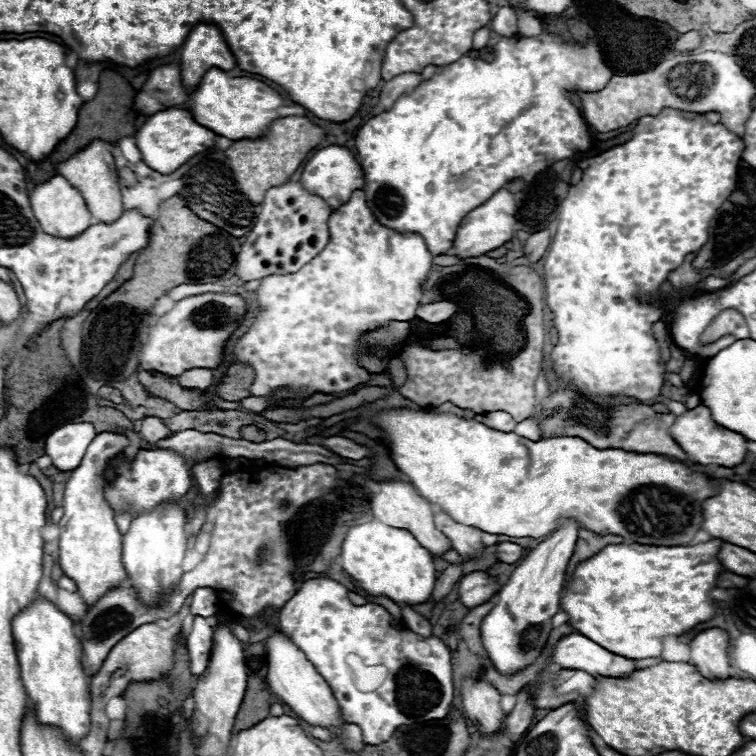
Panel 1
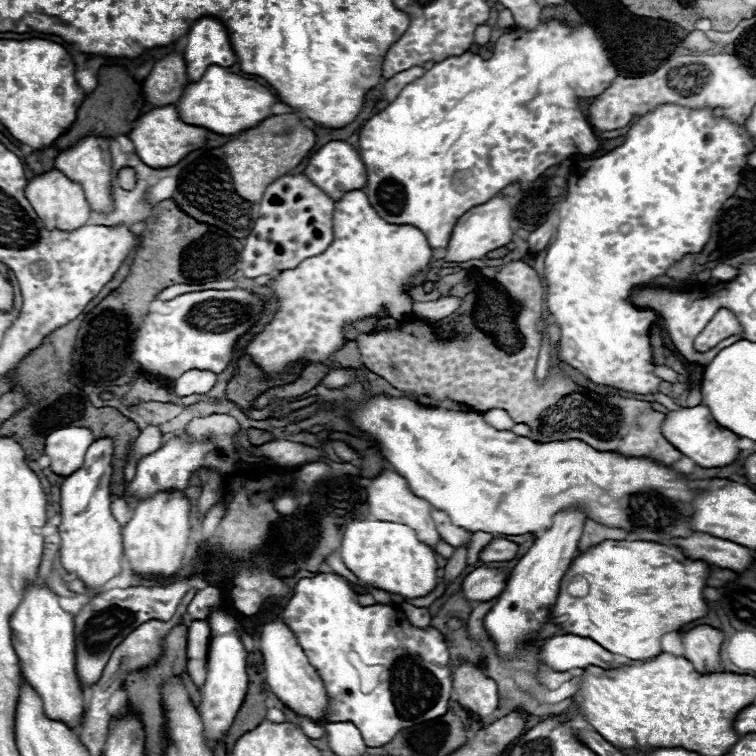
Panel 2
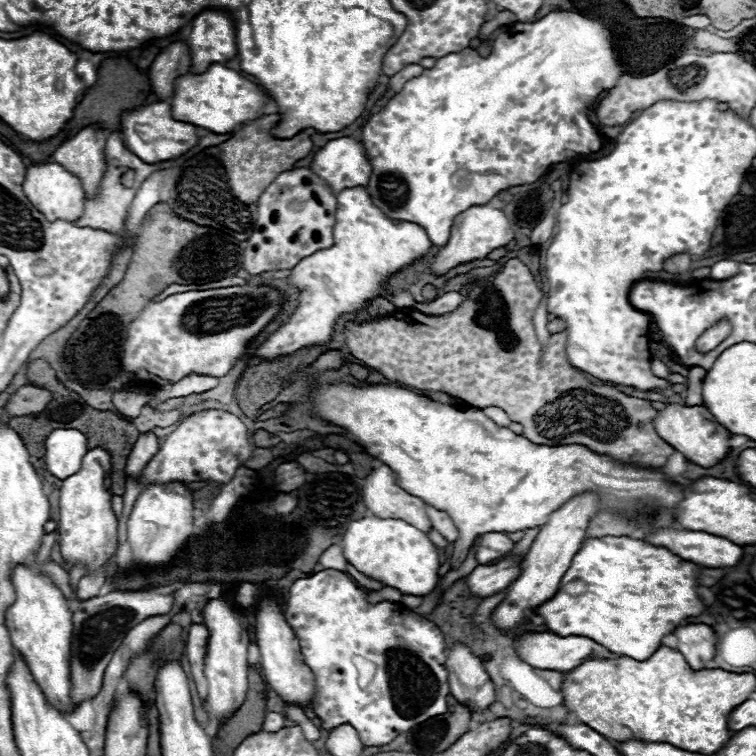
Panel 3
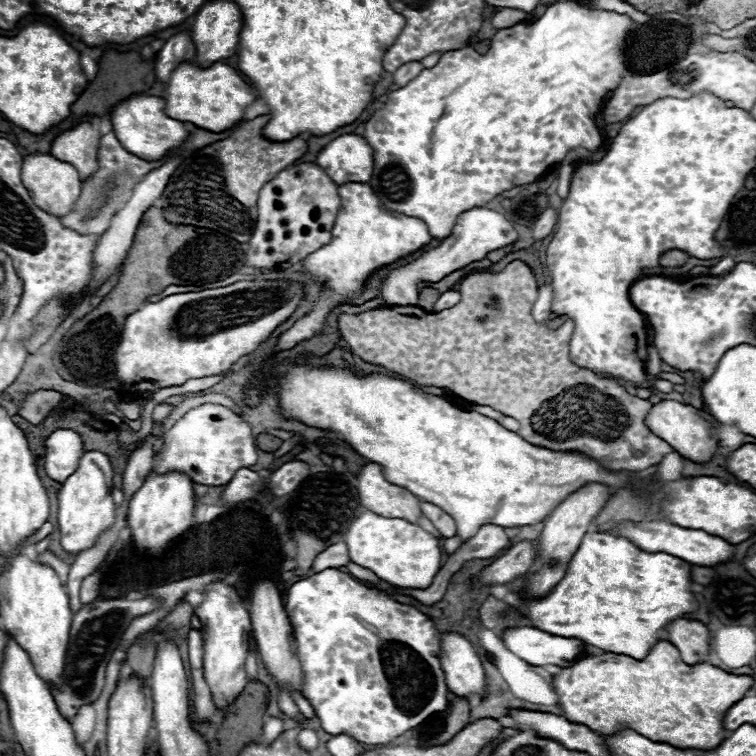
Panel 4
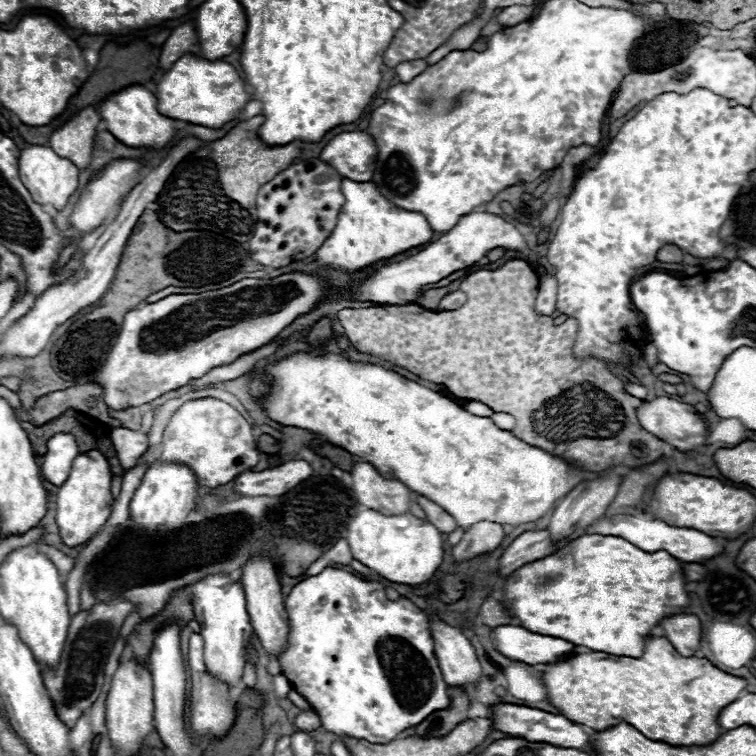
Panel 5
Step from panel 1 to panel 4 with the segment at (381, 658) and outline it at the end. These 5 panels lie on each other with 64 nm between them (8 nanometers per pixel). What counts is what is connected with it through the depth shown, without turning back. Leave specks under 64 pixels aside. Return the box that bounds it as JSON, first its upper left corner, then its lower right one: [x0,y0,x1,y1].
[286,568,448,746]

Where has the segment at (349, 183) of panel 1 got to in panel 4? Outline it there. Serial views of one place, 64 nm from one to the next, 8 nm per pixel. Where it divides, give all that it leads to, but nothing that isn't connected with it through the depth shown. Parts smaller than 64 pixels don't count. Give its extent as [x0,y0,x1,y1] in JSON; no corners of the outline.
[316,134,374,186]

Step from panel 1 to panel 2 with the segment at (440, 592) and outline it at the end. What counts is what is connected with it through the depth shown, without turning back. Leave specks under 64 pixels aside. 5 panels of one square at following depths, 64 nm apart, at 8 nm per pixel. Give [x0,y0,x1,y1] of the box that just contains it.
[444,546,466,582]

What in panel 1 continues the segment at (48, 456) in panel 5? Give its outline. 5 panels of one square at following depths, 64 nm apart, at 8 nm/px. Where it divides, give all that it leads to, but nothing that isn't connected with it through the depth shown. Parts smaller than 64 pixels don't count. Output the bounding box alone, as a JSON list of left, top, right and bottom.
[46,422,96,472]

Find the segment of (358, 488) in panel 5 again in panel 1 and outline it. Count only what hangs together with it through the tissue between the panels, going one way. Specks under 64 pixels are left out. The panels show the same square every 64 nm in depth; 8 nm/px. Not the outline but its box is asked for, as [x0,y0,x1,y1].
[370,480,450,556]

